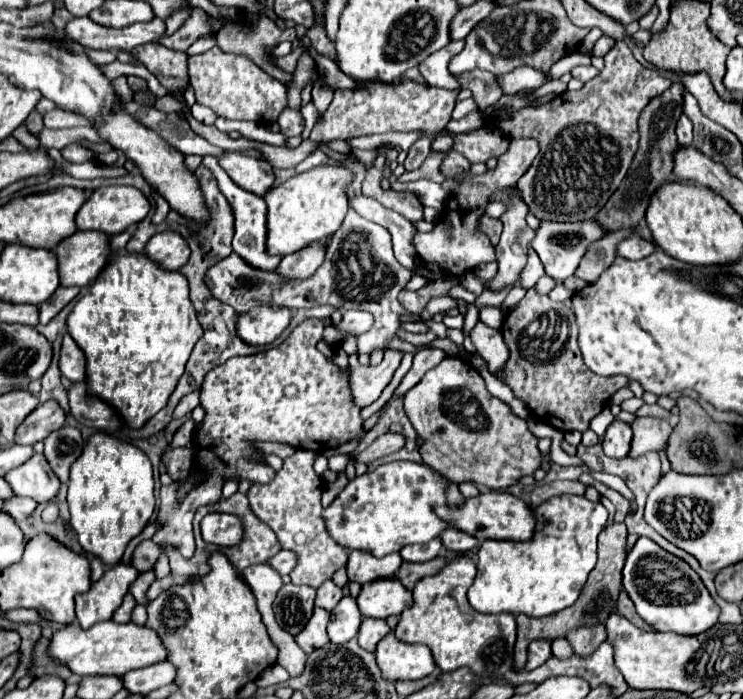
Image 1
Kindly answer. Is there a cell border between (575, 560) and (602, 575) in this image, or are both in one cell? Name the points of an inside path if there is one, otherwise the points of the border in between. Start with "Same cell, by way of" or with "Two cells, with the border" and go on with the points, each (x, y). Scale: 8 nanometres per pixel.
Two cells, with the border (557, 613), (558, 611), (567, 610), (568, 607), (571, 607), (579, 599), (590, 573), (597, 565), (597, 540), (605, 526)

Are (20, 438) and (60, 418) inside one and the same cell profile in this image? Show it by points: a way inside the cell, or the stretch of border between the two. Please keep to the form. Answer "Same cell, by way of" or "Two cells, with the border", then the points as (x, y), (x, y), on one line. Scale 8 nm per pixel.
Same cell, by way of (40, 429)

